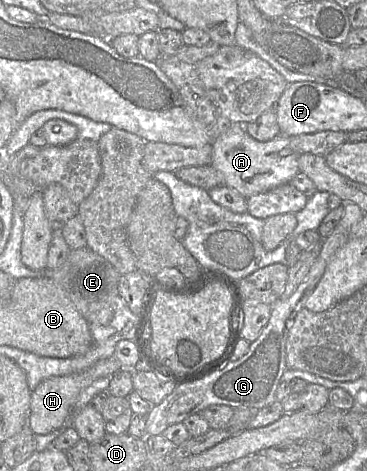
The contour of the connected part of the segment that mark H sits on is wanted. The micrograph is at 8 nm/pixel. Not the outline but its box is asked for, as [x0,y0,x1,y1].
[28,358,121,435]

